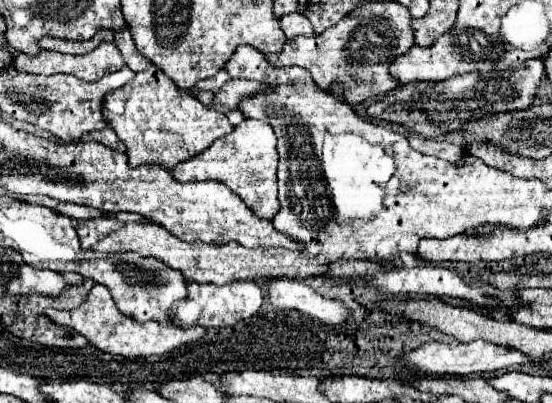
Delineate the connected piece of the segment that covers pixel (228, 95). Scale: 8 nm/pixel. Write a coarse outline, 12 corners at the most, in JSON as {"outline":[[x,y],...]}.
{"outline":[[230,79],[214,101],[238,109],[242,97],[260,91],[256,81]]}

